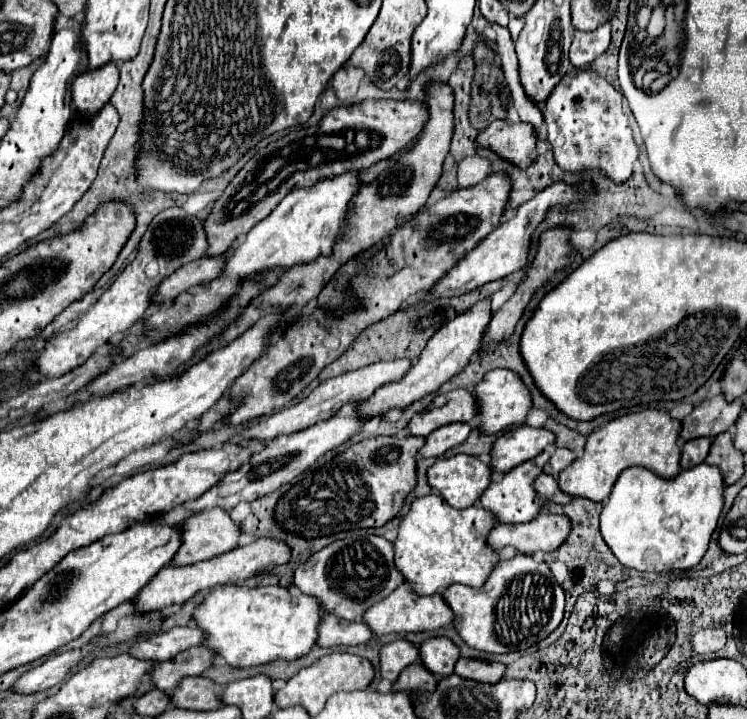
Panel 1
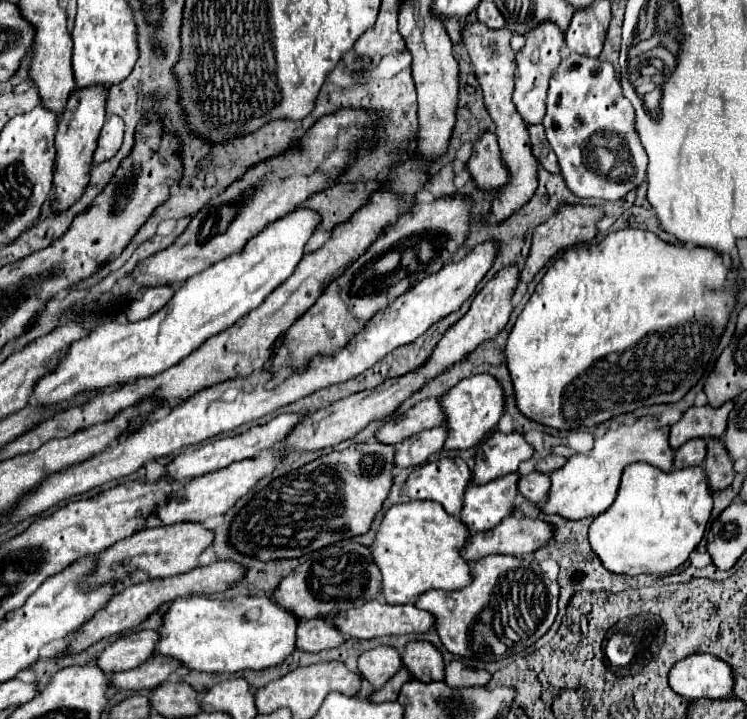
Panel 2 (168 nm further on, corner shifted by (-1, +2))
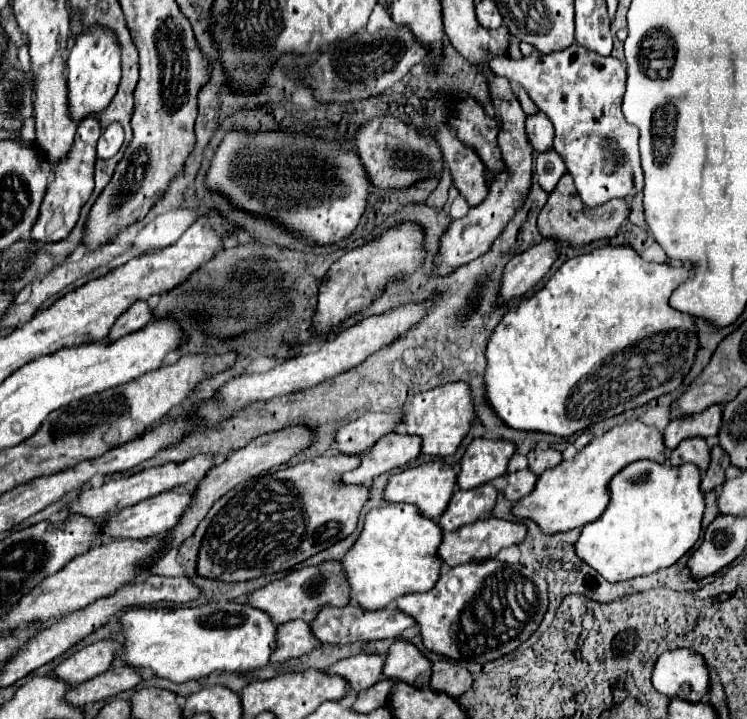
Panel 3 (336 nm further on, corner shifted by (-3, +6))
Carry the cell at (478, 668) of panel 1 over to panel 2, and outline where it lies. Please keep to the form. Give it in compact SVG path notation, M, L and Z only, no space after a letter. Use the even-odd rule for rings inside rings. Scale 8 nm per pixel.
M452 661L446 665L444 671L444 683L452 689L464 689L464 687L482 687L490 679L488 671L482 669L468 669L460 661Z

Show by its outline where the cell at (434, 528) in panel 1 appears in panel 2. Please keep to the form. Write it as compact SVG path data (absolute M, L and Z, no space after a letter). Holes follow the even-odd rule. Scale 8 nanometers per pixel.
M410 501L390 507L370 545L372 559L382 573L384 601L388 605L402 605L430 589L462 589L470 581L470 565L460 557L468 535L470 531L462 529L462 523L434 501Z

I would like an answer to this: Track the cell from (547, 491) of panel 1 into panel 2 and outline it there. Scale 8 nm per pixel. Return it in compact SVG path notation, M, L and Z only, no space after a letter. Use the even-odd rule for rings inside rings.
M532 471L528 475L522 475L518 479L518 491L530 501L530 503L542 503L546 499L546 493L550 489L548 475L542 475L538 471Z

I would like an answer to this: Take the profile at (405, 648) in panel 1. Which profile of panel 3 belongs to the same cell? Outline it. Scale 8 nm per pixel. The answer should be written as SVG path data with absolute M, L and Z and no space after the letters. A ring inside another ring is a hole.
M360 653L360 655L338 661L332 669L328 669L328 673L348 679L348 683L354 691L362 691L382 679L382 669L384 669L382 665L384 665L382 655Z

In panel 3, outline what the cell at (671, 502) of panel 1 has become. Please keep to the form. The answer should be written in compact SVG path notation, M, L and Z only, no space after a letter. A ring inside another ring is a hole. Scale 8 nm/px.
M634 461L612 479L610 503L596 521L582 529L576 553L612 583L650 575L674 565L694 547L702 531L704 509L704 491L700 489L696 465L672 467L654 461Z

